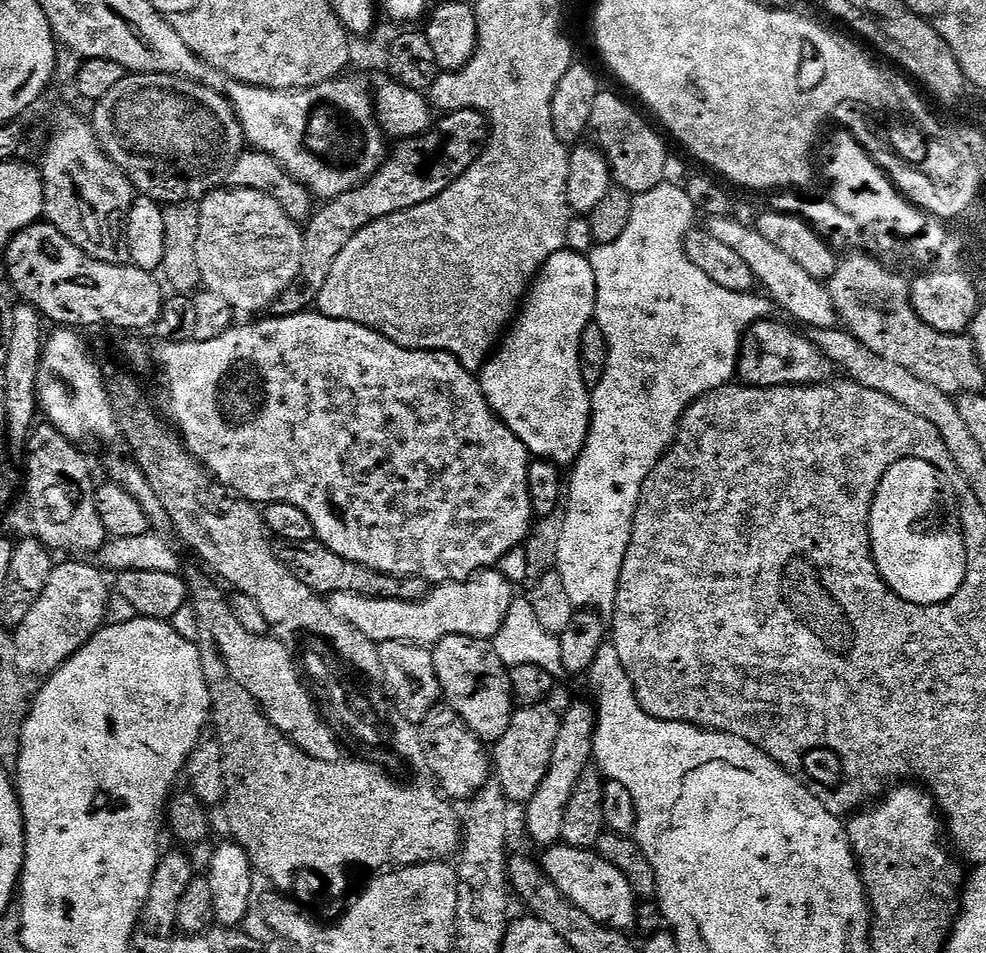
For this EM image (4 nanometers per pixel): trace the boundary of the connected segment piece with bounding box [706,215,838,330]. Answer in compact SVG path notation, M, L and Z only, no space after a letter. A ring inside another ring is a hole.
M731 215L713 216L707 221L706 231L714 234L718 242L730 246L730 250L734 250L746 261L746 266L750 266L750 270L756 275L757 285L767 293L773 305L779 311L781 308L785 317L793 316L788 318L798 320L796 322L805 329L837 327L838 313L827 283L810 278L807 270L802 270L802 266L798 266L794 258L782 254L778 246L773 246L768 239L762 238L762 234L751 223L743 224L740 220L732 219Z

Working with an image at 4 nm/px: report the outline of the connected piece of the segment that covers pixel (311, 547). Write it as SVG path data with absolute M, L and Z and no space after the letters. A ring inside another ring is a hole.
M285 540L275 545L276 557L292 571L295 576L310 590L321 594L334 592L349 592L359 596L369 596L375 600L405 600L414 602L424 600L432 593L433 585L426 578L414 578L413 576L391 576L385 572L379 572L373 568L362 566L358 562L350 562L342 558L342 554L334 554L325 544L319 540L307 540L306 542L290 542Z

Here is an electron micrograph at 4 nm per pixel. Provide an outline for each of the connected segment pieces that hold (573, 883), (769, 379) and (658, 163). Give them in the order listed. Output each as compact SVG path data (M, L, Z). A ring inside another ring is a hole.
M566 843L552 845L543 849L542 867L548 879L558 886L558 890L578 910L590 914L594 922L604 924L607 928L628 930L636 923L638 898L630 890L630 882L622 875L622 870L610 866L600 857L600 853L587 848L575 848Z
M776 319L759 320L744 335L740 361L736 367L739 379L750 388L777 388L787 384L822 384L831 381L834 376L832 360L812 341L811 335L783 319Z
M608 90L601 91L596 100L590 125L590 136L608 159L613 181L626 191L649 192L665 183L668 172L668 148L660 136L627 104Z

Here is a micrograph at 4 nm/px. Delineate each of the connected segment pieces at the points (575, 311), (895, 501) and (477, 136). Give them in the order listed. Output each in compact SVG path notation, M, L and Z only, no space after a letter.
M571 250L555 252L532 281L506 339L478 373L480 389L492 411L528 447L533 457L549 460L551 464L575 465L592 425L592 393L582 378L580 347L582 334L595 315L596 279L591 259L585 253L583 256Z
M925 460L894 462L894 466L886 470L872 503L868 532L872 535L872 557L880 576L890 591L898 594L898 598L918 606L941 604L954 598L968 569L969 545L964 544L959 526L952 524L956 516L956 504L952 501L952 488L944 480L947 480L945 473Z
M458 110L441 115L427 132L413 136L411 140L399 141L393 152L391 149L390 158L385 159L384 165L367 182L321 203L302 228L302 270L295 282L272 303L271 315L289 316L309 311L318 294L322 294L322 286L326 286L326 278L338 254L346 250L346 242L350 242L354 234L362 231L371 220L381 220L438 198L442 190L474 166L489 139L490 121L485 113Z

